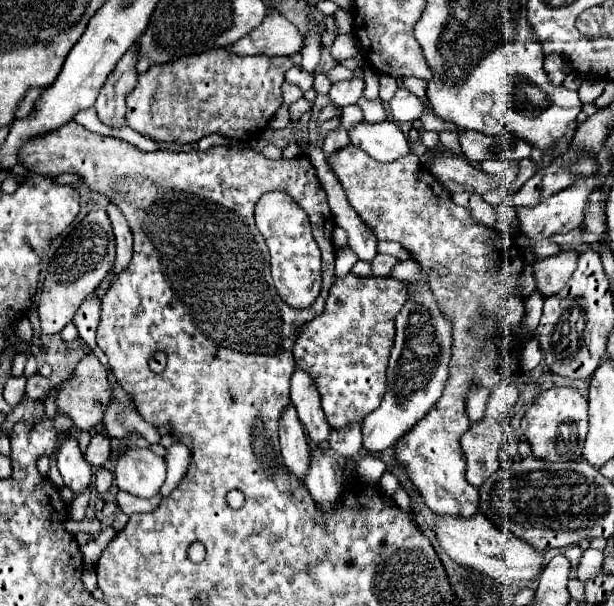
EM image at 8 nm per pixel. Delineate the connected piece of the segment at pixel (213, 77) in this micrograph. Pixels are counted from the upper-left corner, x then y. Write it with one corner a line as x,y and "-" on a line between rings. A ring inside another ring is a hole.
227,49
151,65
139,75
137,85
125,97
127,123
137,133
159,143
187,145
211,133
251,141
263,133
271,117
283,105
281,85
291,67
293,63
285,55
241,57

